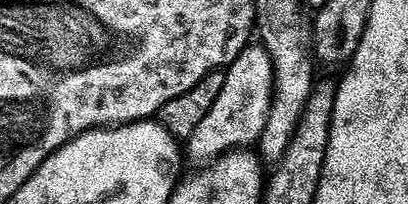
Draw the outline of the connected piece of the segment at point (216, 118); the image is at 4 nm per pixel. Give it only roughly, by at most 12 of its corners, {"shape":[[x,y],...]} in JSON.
{"shape":[[262,44],[226,67],[225,88],[185,150],[214,160],[265,132],[275,73]]}

